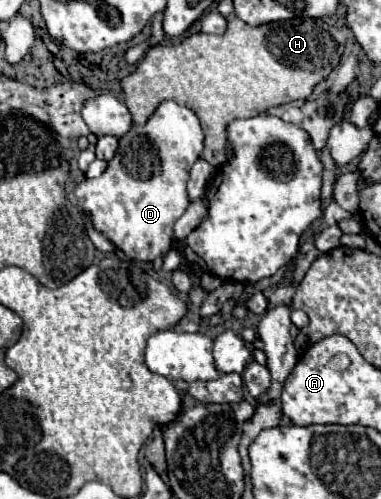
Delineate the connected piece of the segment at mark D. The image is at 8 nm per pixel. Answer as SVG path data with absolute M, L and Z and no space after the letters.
M162 101L158 109L150 115L146 125L136 127L120 137L118 151L114 159L108 163L108 169L96 179L84 179L74 195L78 199L80 211L90 211L92 223L98 231L102 231L118 249L126 253L126 257L136 261L154 261L160 255L166 255L174 245L174 223L188 207L186 179L194 161L200 157L204 147L204 133L196 113L188 107L182 107L174 101Z

